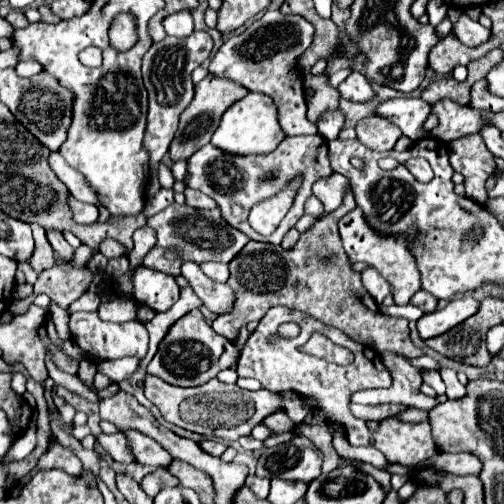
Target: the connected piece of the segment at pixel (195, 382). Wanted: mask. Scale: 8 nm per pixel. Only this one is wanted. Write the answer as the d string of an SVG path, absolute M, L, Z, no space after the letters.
M193 310L173 324L165 340L159 344L155 358L149 362L147 372L173 386L201 386L215 378L221 370L231 368L235 360L237 348L213 330L199 310Z

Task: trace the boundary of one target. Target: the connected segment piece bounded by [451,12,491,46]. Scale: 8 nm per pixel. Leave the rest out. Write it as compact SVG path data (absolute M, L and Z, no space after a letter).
M465 12L453 25L451 34L455 34L457 40L467 46L479 46L479 44L487 42L491 36L491 32L487 28L483 28L477 20L472 20Z

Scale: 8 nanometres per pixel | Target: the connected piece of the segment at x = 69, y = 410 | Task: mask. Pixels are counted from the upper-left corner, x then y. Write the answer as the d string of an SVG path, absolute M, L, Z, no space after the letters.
M53 396L53 402L55 402L55 408L59 410L59 414L61 414L61 418L67 422L67 424L71 424L71 420L73 420L73 416L75 416L75 408L71 406L71 404L67 404L63 398L59 398L59 396Z

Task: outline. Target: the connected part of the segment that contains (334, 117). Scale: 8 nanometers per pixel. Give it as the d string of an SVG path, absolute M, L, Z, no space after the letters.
M327 110L319 116L317 120L317 128L319 128L319 134L325 138L325 140L335 140L339 138L339 132L343 130L343 124L345 124L345 114L341 110Z

